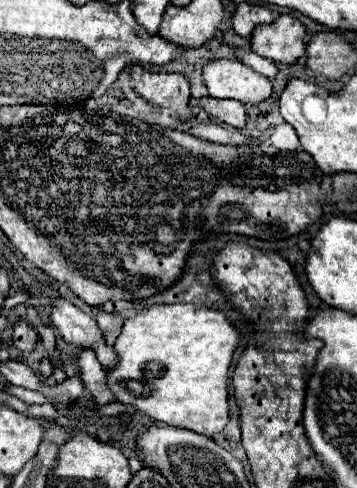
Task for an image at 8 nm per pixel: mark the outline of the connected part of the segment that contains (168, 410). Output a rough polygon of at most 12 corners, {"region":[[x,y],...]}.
{"region":[[156,304],[106,372],[122,404],[214,436],[240,332],[222,310]]}

